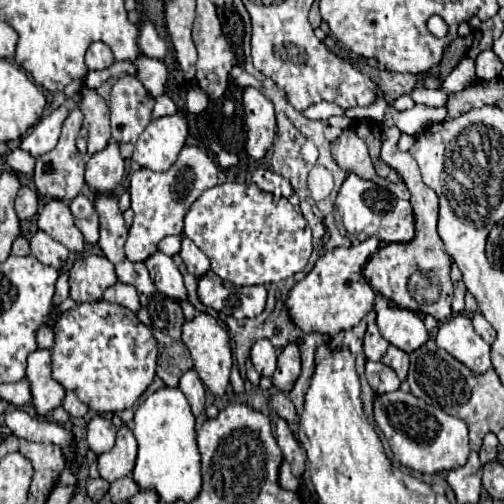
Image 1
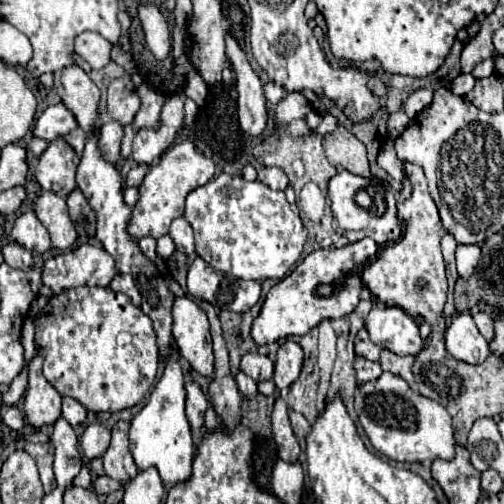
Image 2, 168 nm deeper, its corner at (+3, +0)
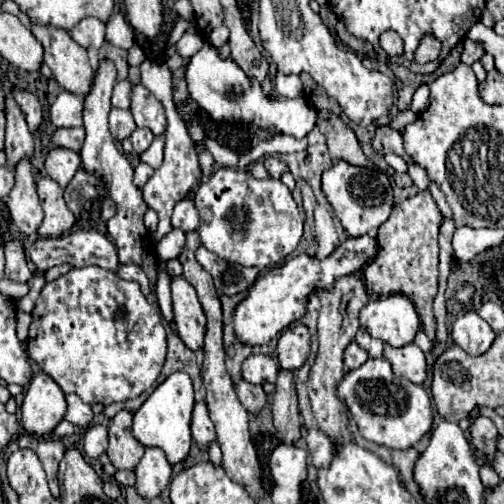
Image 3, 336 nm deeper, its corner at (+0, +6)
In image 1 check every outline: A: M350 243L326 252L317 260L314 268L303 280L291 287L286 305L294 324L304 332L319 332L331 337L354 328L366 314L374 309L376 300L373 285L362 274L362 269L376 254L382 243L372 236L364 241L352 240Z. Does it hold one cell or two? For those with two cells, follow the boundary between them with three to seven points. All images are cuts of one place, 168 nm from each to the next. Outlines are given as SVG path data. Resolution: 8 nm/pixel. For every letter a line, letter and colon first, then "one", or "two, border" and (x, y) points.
A: one

